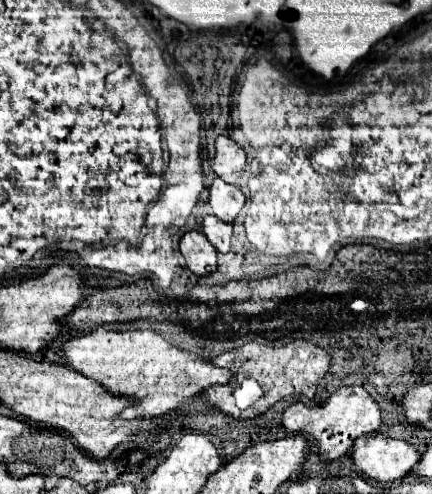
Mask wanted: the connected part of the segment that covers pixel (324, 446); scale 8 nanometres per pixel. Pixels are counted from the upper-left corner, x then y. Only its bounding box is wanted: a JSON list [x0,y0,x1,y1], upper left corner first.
[282,385,382,461]

